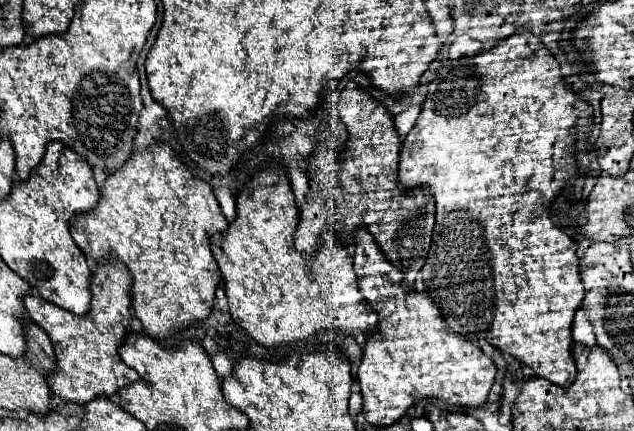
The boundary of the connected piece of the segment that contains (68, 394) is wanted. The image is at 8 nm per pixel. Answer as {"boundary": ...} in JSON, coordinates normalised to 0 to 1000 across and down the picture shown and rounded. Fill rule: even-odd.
{"boundary":[[[185,601],[153,610],[144,638],[144,717],[137,731],[109,726],[62,684],[39,684],[36,708],[49,740],[77,777],[90,833],[90,852],[74,870],[80,907],[99,930],[134,935],[156,916],[175,921],[188,898],[216,884],[216,865],[200,852],[185,810],[197,791],[207,740],[207,643],[200,619]]]}

